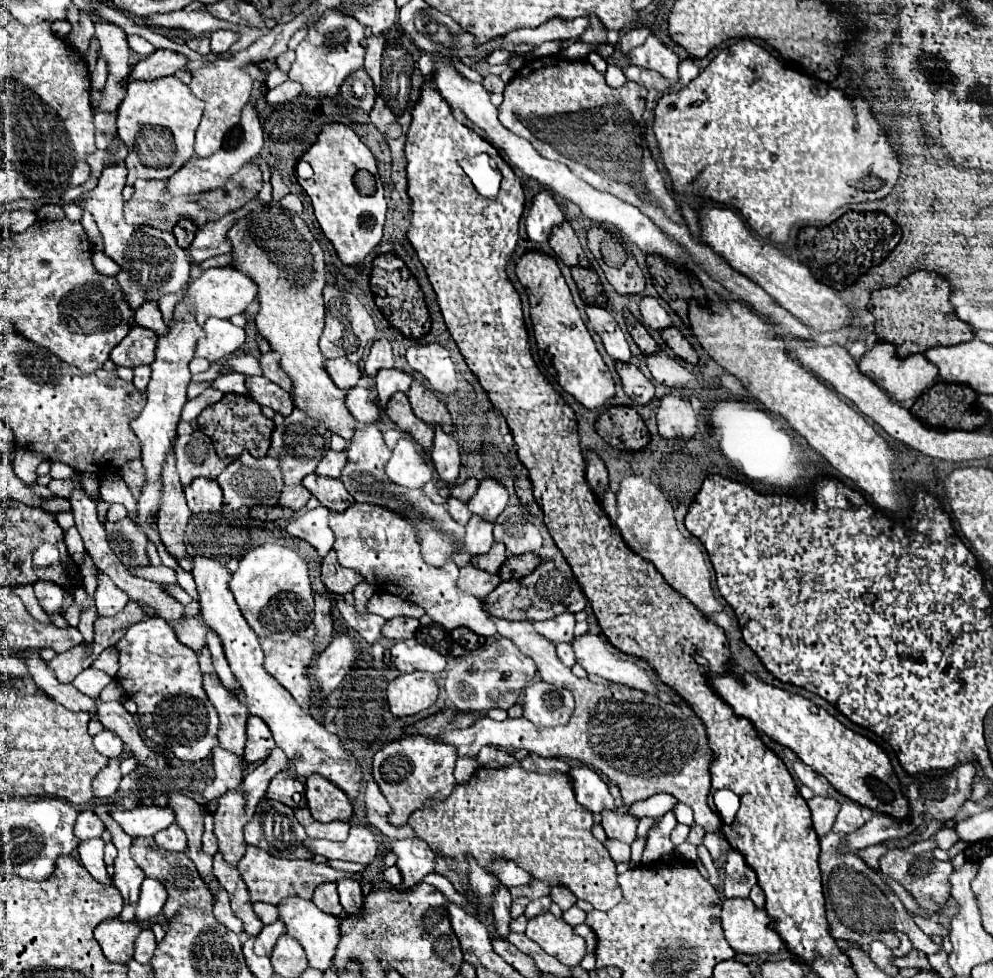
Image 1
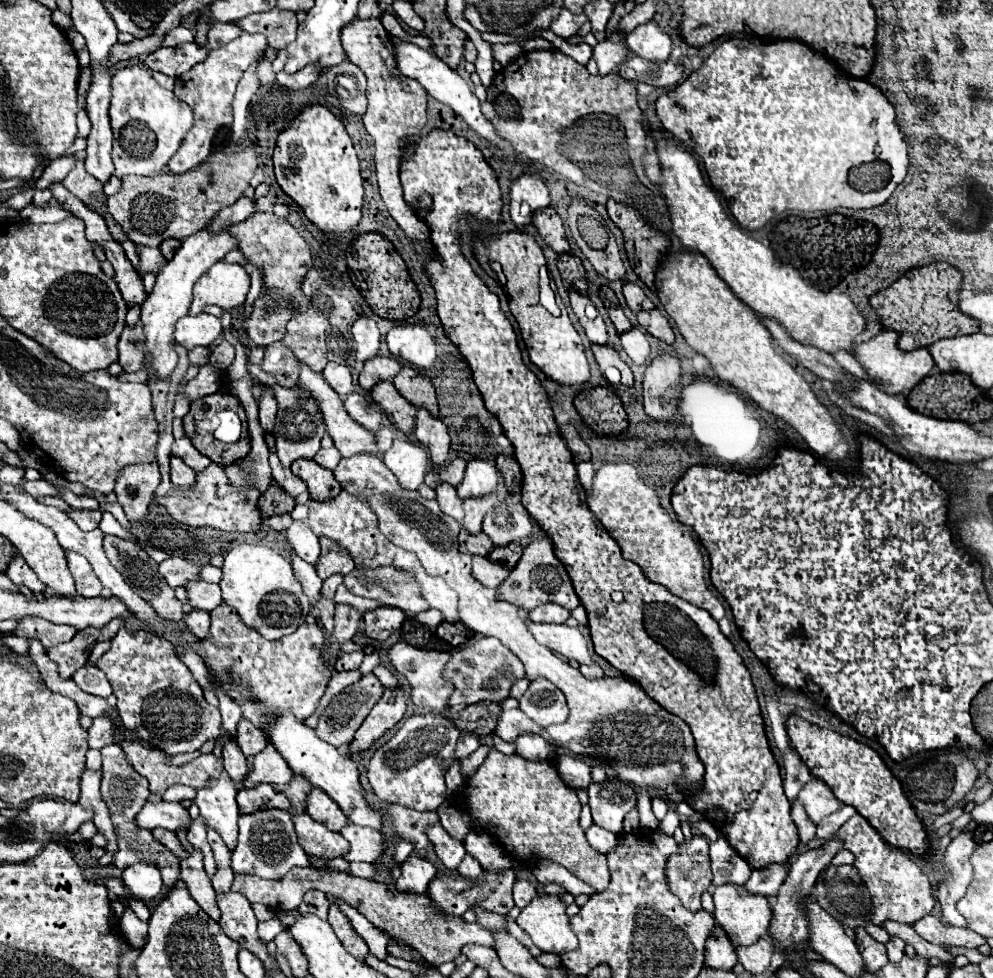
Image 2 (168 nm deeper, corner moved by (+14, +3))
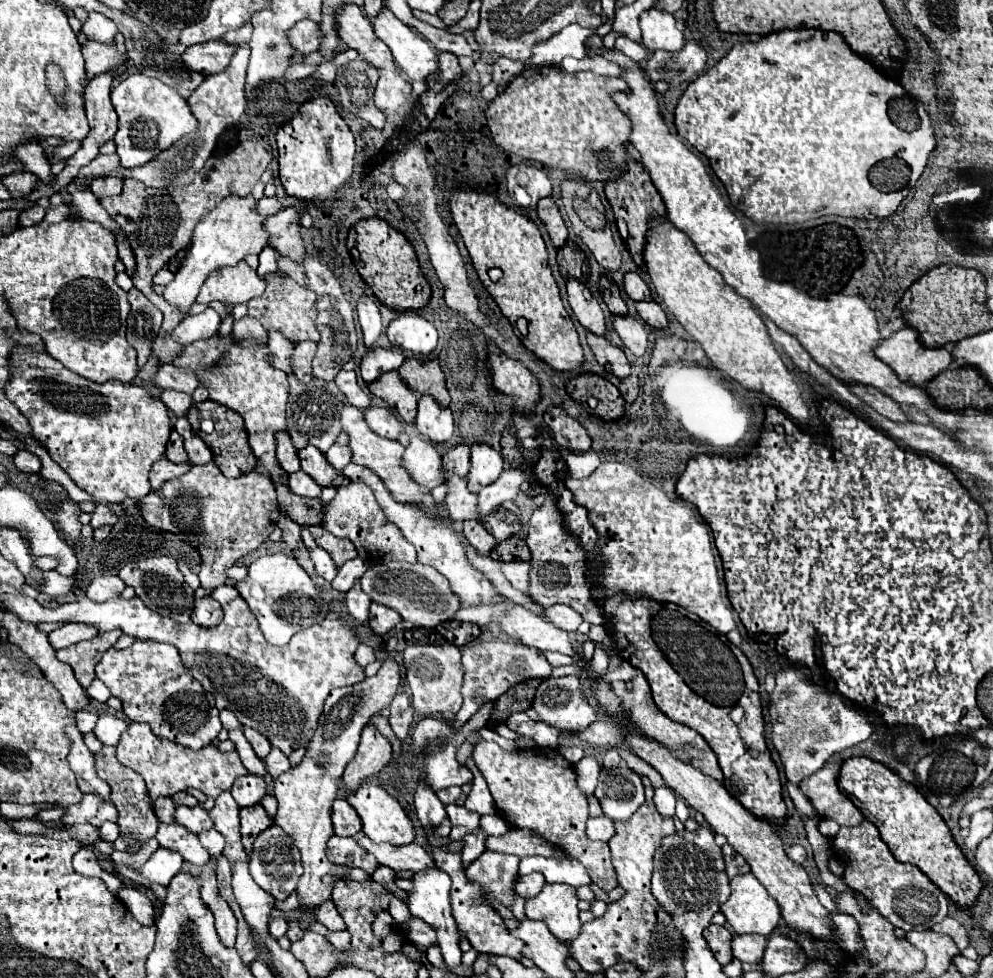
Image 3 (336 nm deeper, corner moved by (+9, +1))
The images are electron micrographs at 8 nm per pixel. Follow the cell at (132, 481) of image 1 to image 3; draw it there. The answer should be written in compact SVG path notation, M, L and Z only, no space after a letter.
M163 456L161 460L157 460L157 462L153 464L153 468L151 468L151 472L149 472L149 482L151 482L151 486L157 490L157 488L161 488L163 482L167 482L169 478L177 478L177 476L189 472L189 468L191 468L189 462L185 462L185 464L175 464L175 462L171 462L169 458Z

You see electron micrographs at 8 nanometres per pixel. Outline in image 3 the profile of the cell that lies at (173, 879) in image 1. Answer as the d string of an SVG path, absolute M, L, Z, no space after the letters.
M103 746L101 752L95 754L95 766L97 766L97 774L101 780L105 780L109 786L111 786L111 800L115 802L117 810L119 810L119 830L121 834L129 836L133 834L135 838L141 840L141 844L145 844L149 838L153 838L157 834L157 826L159 826L159 820L149 804L149 798L147 798L147 790L145 790L145 782L143 778L133 772L131 768L123 766L121 762L117 762L115 758L115 746Z

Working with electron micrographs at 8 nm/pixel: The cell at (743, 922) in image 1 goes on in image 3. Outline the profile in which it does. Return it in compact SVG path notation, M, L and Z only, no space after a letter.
M753 874L731 880L731 898L721 906L721 912L737 934L769 936L781 920L781 908L775 898Z

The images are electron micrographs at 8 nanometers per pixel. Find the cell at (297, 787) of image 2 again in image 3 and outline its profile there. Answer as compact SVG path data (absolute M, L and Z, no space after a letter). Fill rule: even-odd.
M395 658L383 660L379 672L373 678L365 678L359 684L347 686L347 688L335 688L327 700L325 710L319 718L319 726L315 730L315 736L311 744L307 746L307 752L303 756L303 762L297 768L287 770L275 780L275 798L279 802L277 820L275 824L287 832L287 836L293 840L293 844L301 852L303 862L303 876L297 884L297 898L299 898L299 910L301 918L297 918L301 930L309 930L311 922L317 922L315 910L331 898L331 884L323 884L321 878L325 874L343 874L349 870L347 866L333 866L325 858L325 846L327 840L333 836L331 826L331 806L339 794L339 782L343 776L343 770L347 762L355 756L361 730L367 726L371 714L389 708L393 696L397 694L397 688L401 684L401 668ZM321 758L325 758L325 766L321 766Z

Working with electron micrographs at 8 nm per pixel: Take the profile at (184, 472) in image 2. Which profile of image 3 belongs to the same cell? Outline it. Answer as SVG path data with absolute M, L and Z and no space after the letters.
M171 430L171 436L169 436L169 442L167 442L167 452L165 456L173 462L187 462L187 452L183 448L183 438Z

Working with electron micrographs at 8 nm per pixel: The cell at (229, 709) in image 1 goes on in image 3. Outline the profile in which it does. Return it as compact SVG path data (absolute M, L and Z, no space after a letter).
M247 774L245 778L237 778L237 782L231 788L231 794L241 808L255 806L261 804L261 800L267 796L267 784L263 778L257 778L255 774Z

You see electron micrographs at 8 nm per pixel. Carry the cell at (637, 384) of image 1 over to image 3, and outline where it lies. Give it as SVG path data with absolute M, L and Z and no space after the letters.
M587 332L587 344L589 348L593 350L595 358L599 364L609 364L611 366L611 372L617 376L617 378L625 378L629 376L631 372L631 366L623 354L621 348L617 348L615 344L611 344L609 340L605 340L603 336L595 336L591 332Z

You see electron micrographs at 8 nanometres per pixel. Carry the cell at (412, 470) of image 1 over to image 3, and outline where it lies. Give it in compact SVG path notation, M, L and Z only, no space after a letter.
M411 438L411 444L405 450L405 468L409 470L415 482L429 490L447 482L441 466L441 454L427 438Z

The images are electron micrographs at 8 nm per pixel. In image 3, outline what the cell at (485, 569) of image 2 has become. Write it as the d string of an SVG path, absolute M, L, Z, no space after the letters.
M503 562L503 574L505 578L509 578L509 582L517 588L517 590L523 590L527 592L529 590L529 562Z

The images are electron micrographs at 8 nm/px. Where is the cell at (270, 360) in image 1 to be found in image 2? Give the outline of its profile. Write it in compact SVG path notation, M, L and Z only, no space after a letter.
M270 344L264 352L264 360L262 360L262 370L272 374L276 378L278 386L284 388L292 388L296 386L298 380L298 360L296 356L282 344Z

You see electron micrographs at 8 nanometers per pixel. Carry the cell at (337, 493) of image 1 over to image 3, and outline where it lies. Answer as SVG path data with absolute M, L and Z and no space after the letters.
M305 446L299 450L299 460L301 460L301 468L313 478L319 482L319 486L343 486L349 482L349 478L343 476L343 472L335 470L325 454L321 450L317 450L315 446Z

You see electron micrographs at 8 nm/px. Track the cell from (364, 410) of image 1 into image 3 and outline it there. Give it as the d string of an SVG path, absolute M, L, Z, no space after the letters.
M371 406L371 410L365 410L365 420L369 424L369 428L373 428L379 436L397 440L399 434L403 432L403 424L399 420L399 416L395 412L391 412L389 408L381 408L381 406Z

